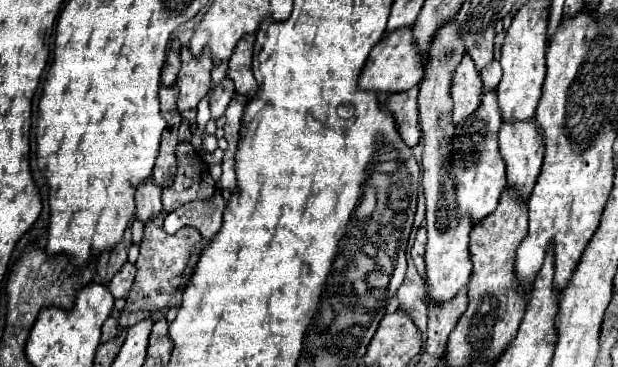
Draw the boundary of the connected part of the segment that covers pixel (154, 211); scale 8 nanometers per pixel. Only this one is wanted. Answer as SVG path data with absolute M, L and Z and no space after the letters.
M146 179L136 187L136 217L142 223L150 221L152 217L158 215L158 211L162 211L160 195L162 189L152 179Z

